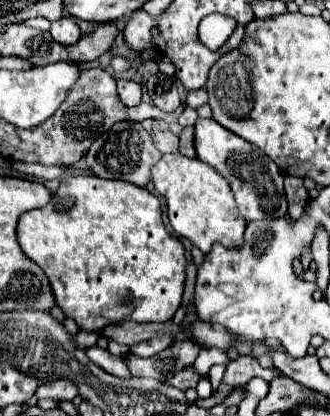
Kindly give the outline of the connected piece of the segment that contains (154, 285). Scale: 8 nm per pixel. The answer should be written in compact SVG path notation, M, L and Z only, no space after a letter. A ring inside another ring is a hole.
M78 175L78 177L68 177L60 183L60 187L52 193L52 199L48 205L40 207L40 209L32 209L26 211L24 215L20 215L18 221L18 245L24 251L24 255L28 259L32 259L48 277L56 305L60 309L64 309L66 317L74 317L76 319L76 311L84 309L90 315L102 315L102 309L120 309L120 319L130 319L136 323L166 323L174 317L174 313L178 311L180 303L182 303L182 293L184 293L184 281L186 281L186 257L184 257L184 245L178 239L170 239L170 235L164 229L162 223L162 209L160 209L160 201L156 195L148 193L142 187L136 187L128 181L110 181L110 179L100 179L96 175ZM112 305L126 305L130 307L128 317L124 317L124 307L112 307Z

